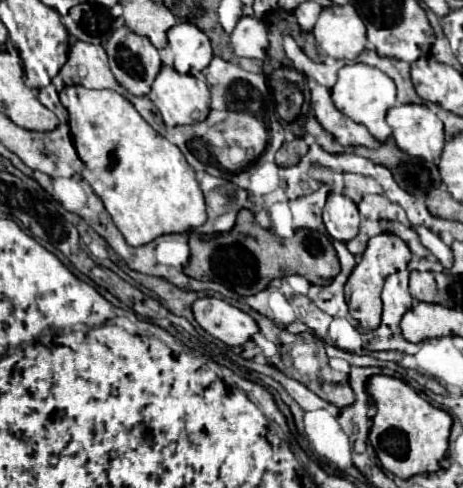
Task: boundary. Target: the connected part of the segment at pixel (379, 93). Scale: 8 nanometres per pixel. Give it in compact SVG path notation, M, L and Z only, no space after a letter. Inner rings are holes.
M347 64L339 70L339 78L337 84L331 88L331 96L335 108L339 108L357 124L363 124L379 144L383 144L391 136L391 128L385 122L385 114L389 108L397 104L397 100L395 100L395 82L385 72L369 64Z

